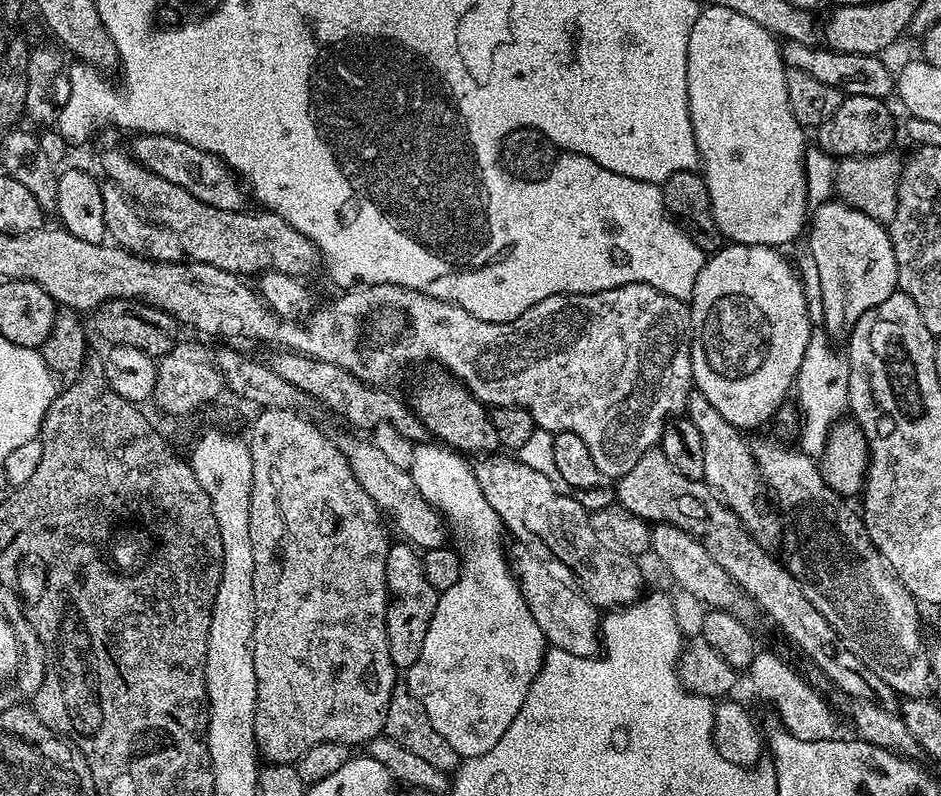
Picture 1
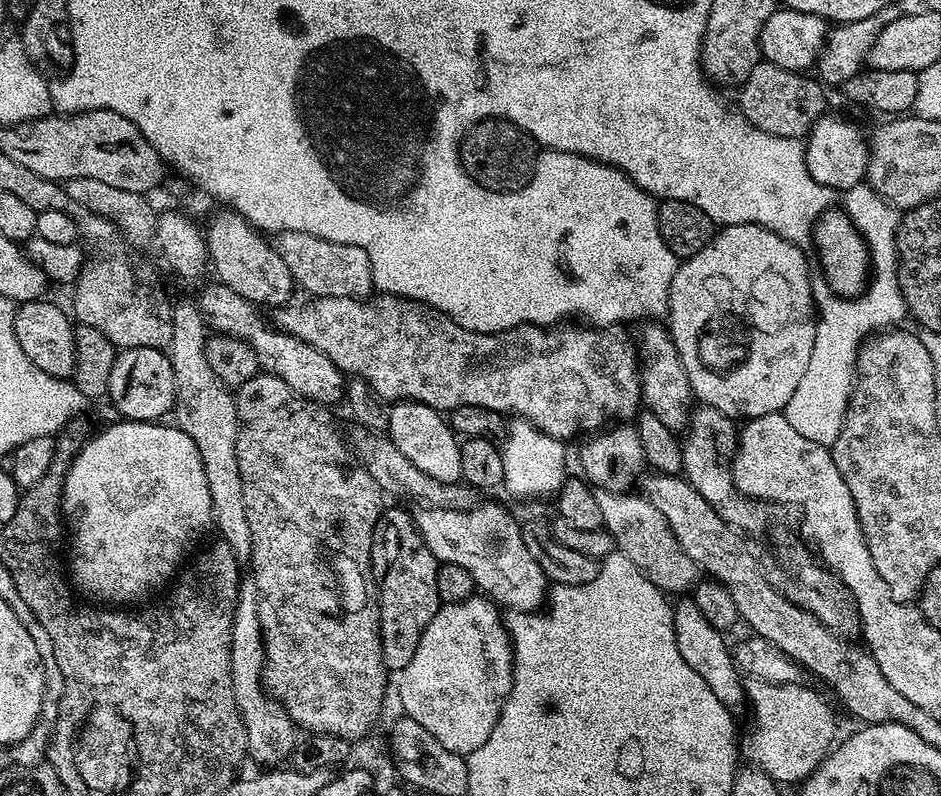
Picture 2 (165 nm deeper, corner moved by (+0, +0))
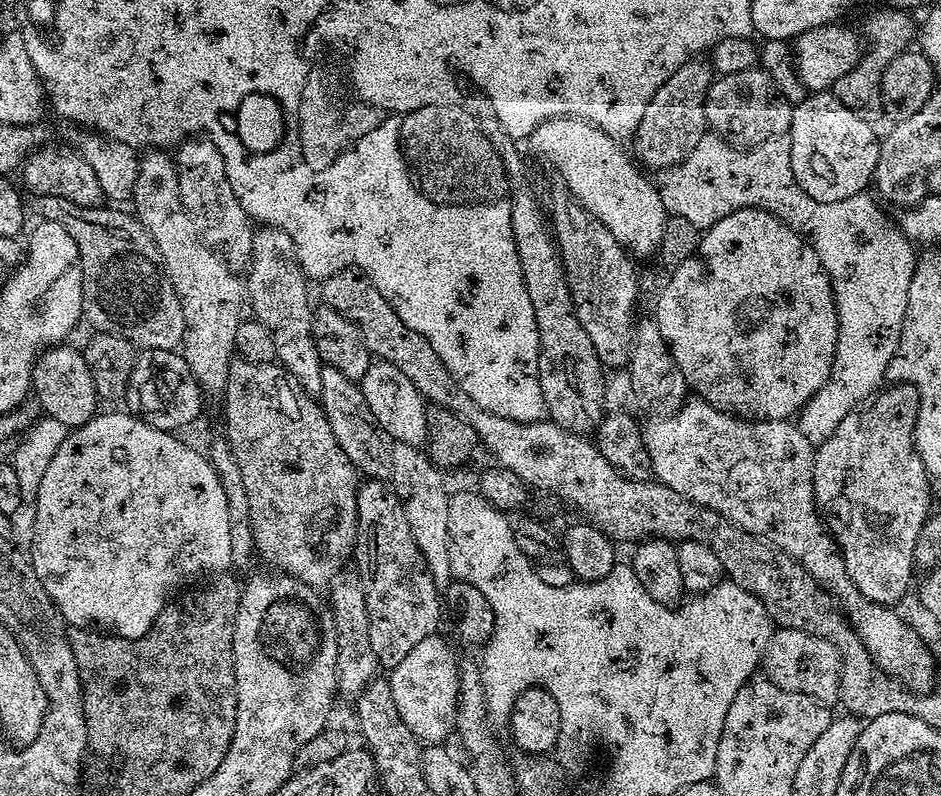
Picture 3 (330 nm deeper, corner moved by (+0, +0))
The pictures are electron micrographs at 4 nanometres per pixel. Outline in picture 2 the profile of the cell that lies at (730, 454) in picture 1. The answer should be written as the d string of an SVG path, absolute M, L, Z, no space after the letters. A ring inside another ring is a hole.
M645 323L643 325L645 328L640 332L640 340L638 339L642 404L647 411L654 413L658 418L662 418L662 426L680 434L687 429L690 423L690 409L694 404L692 387L690 386L690 378L682 366L682 358L674 346L667 327L660 325L659 328L656 324L659 323Z

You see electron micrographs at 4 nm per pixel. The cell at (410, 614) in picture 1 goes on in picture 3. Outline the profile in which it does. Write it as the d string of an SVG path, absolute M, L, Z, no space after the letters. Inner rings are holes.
M368 478L361 483L356 497L358 522L354 568L360 573L360 585L364 588L374 654L381 669L391 670L422 642L422 638L437 635L440 612L442 616L442 592L422 558L422 550L418 550L414 542L399 494L381 480Z

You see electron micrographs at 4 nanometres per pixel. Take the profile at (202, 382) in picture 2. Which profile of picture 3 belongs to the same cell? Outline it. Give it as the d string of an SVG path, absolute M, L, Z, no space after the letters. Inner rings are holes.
M148 150L140 156L138 166L138 182L136 191L130 197L131 203L136 203L134 215L140 225L154 238L154 246L158 246L158 254L164 263L166 274L182 302L182 314L184 315L184 342L182 355L190 366L190 374L200 384L201 393L223 393L226 386L228 371L236 352L236 335L242 319L242 313L246 308L246 288L235 276L233 269L227 260L219 252L208 247L200 236L200 231L194 226L192 216L186 214L182 206L182 198L178 190L178 174L176 173L175 159L164 150Z

